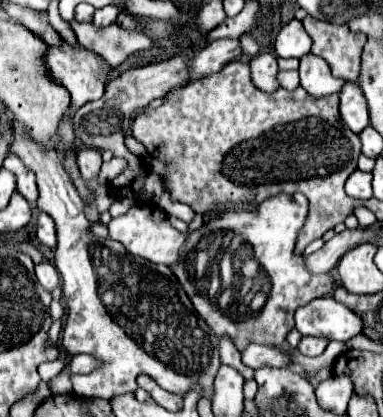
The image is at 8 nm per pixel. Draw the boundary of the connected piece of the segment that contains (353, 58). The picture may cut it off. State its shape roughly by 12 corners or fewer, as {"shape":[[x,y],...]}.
{"shape":[[312,17],[302,23],[312,53],[354,83],[366,35]]}

